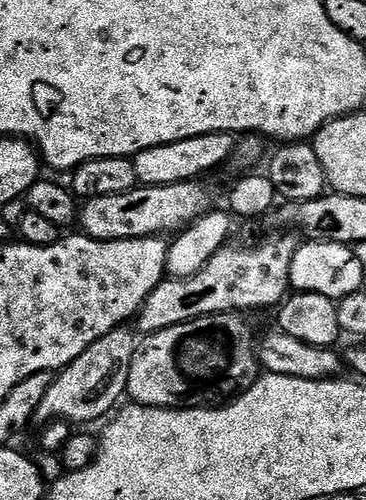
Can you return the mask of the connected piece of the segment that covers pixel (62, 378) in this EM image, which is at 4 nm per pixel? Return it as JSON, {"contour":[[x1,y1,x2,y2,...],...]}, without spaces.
{"contour":[[126,325,118,326,101,336,101,340,89,344,89,348,85,348,85,352,77,356,77,360,64,366,52,377,45,392,45,400,41,400,41,404,35,409,36,423,46,424,56,420,72,424,95,422,98,418,106,419,120,405,119,397,127,394,129,364,133,360,137,345,136,331,127,329]]}

